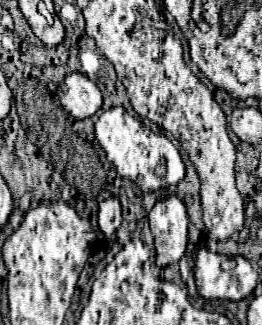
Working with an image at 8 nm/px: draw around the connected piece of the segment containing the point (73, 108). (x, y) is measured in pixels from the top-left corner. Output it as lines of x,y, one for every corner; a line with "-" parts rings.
72,72
64,78
58,96
64,110
78,120
94,116
102,108
102,92
80,72

